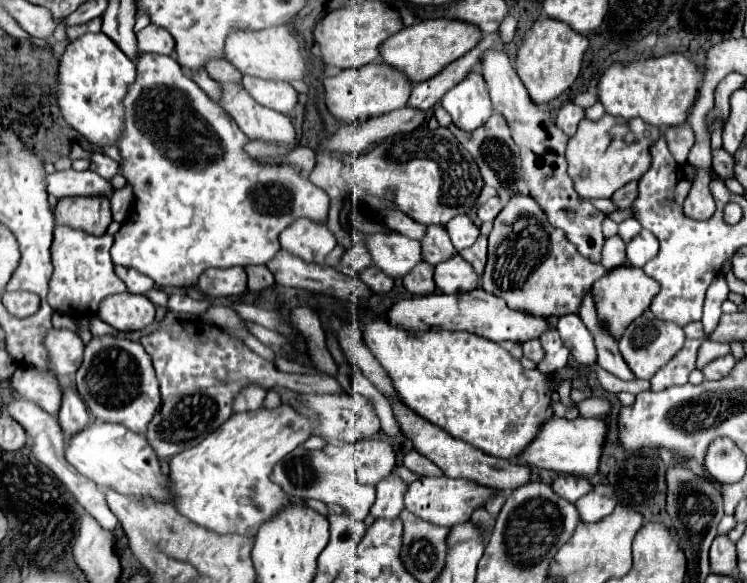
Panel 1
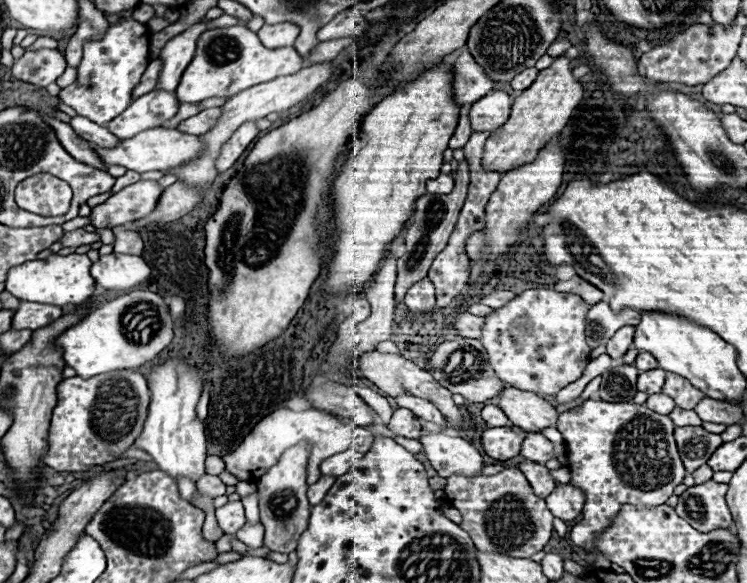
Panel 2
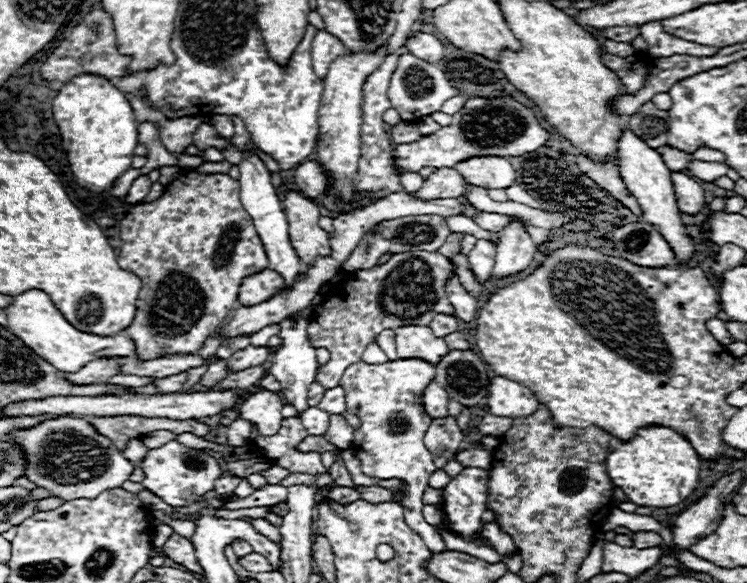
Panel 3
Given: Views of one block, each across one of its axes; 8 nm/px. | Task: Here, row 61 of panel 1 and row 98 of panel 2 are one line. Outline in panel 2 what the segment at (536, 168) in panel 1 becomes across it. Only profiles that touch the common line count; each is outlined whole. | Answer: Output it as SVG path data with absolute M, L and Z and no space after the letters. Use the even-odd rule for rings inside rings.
M492 92L474 102L470 108L470 124L474 132L492 132L510 116L512 100L506 92Z

